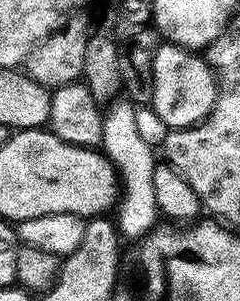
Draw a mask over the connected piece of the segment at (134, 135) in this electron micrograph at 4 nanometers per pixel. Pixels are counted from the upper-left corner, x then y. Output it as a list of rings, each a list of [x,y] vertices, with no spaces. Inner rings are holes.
[[[116,100],[111,103],[110,108],[112,111],[108,110],[104,115],[102,150],[116,167],[122,179],[122,201],[118,206],[118,215],[120,214],[118,229],[124,236],[128,234],[142,236],[154,230],[162,218],[154,188],[158,159],[152,151],[151,144],[144,139],[144,134],[140,131],[140,118],[136,115],[137,107],[127,100]]]

